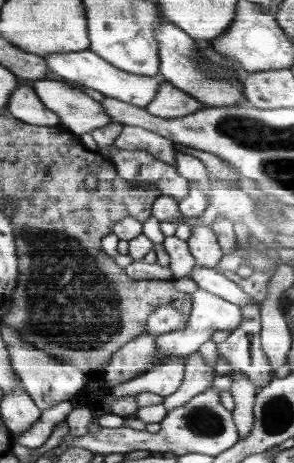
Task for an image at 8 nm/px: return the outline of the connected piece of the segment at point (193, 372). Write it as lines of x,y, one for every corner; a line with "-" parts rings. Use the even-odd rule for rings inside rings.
196,351
193,355
183,358
184,377
174,395
163,398
163,407
169,412
185,405
197,394
212,385
213,378
217,376
214,368
208,366

